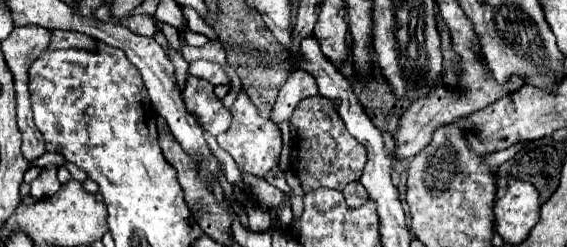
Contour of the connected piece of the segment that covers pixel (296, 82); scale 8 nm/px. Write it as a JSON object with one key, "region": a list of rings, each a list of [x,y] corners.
{"region":[[[295,70],[293,74],[289,74],[285,86],[279,90],[277,102],[275,102],[273,110],[271,110],[271,120],[275,124],[281,124],[281,122],[289,120],[295,106],[303,98],[309,98],[309,96],[315,96],[315,94],[317,94],[315,78],[305,70]]]}

